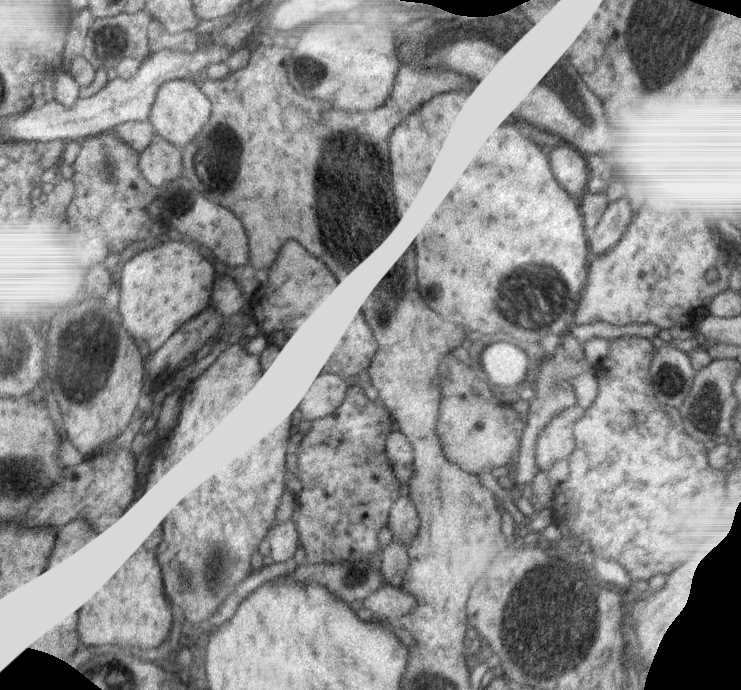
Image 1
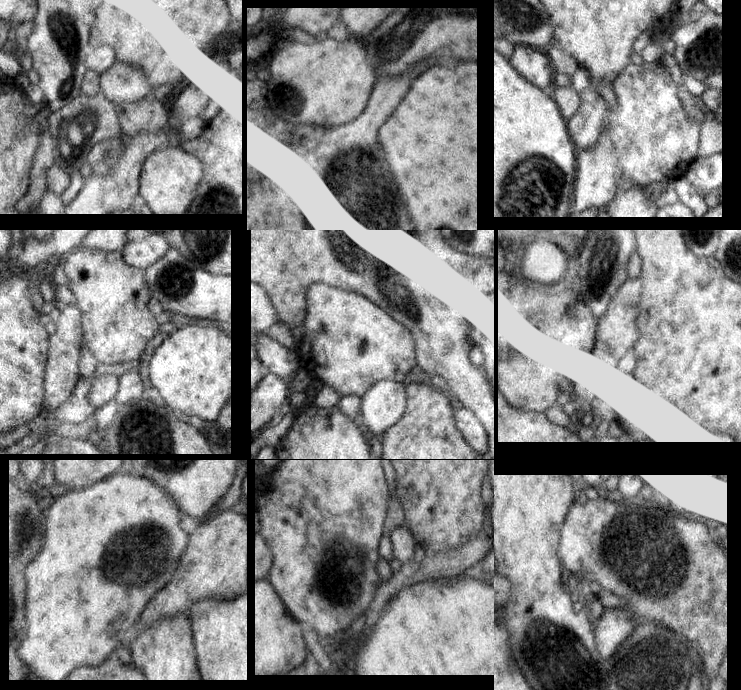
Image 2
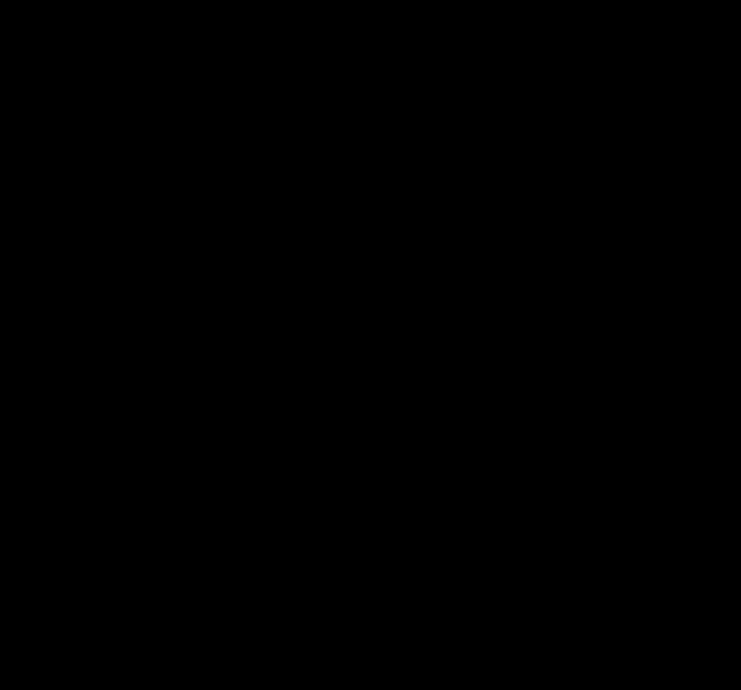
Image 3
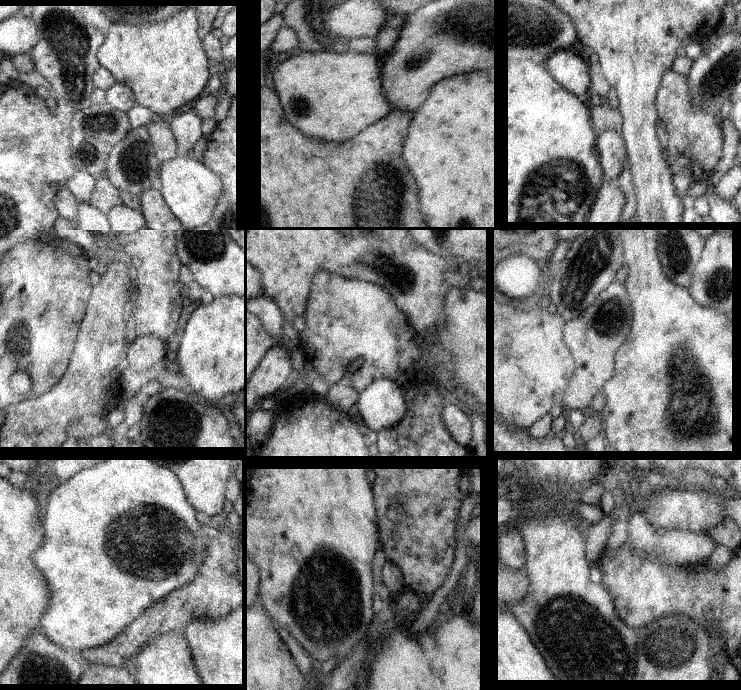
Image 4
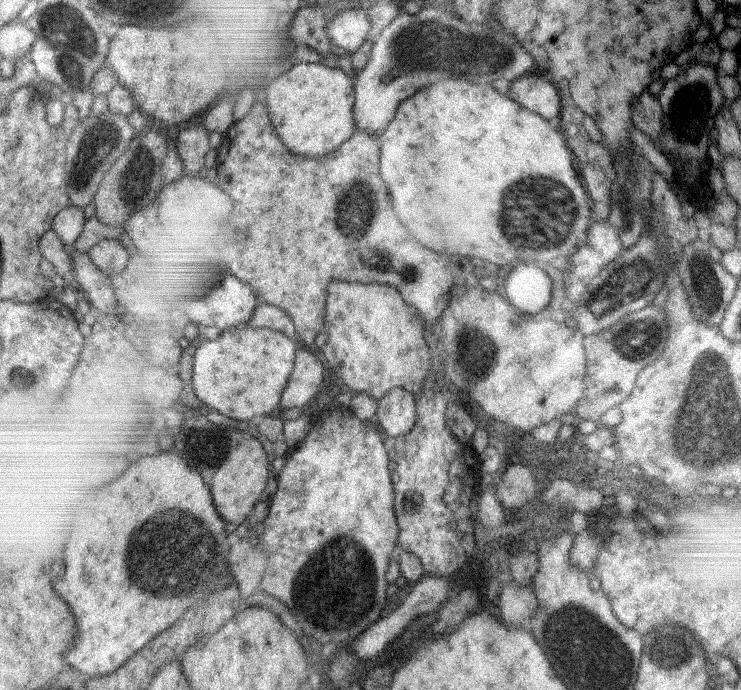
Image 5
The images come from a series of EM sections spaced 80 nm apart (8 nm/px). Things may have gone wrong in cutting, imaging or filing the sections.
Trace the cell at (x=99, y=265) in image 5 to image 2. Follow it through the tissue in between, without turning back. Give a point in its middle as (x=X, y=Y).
(x=111, y=237)

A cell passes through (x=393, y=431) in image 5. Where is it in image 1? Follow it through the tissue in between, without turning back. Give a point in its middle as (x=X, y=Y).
(x=322, y=394)

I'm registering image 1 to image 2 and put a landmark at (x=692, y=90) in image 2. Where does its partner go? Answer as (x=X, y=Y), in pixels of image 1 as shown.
(x=725, y=244)

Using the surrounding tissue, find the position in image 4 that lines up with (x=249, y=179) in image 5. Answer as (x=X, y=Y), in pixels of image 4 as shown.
(x=265, y=167)

